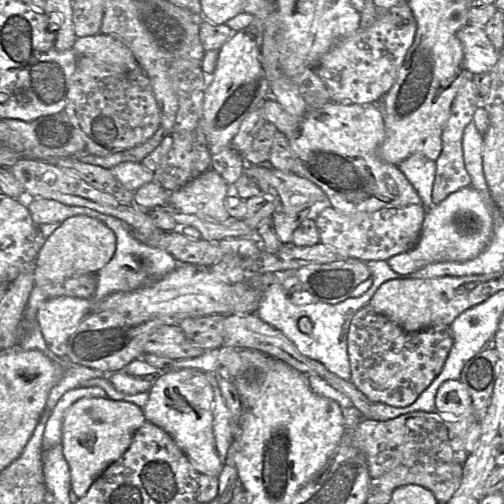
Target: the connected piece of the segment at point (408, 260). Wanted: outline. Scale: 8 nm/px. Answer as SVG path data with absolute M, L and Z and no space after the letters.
M473 186L455 191L439 204L427 208L420 238L409 251L387 260L399 274L412 273L426 265L445 261L467 261L478 256L489 244L493 233L493 215L482 194Z

